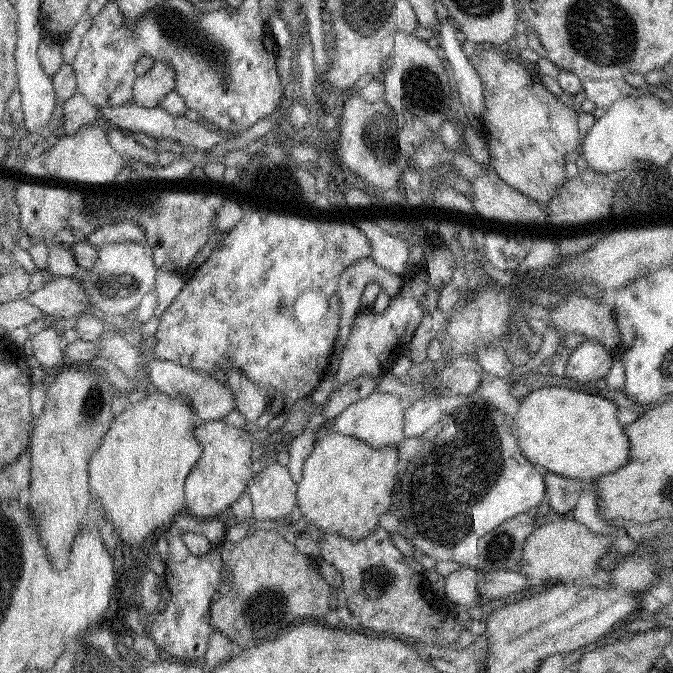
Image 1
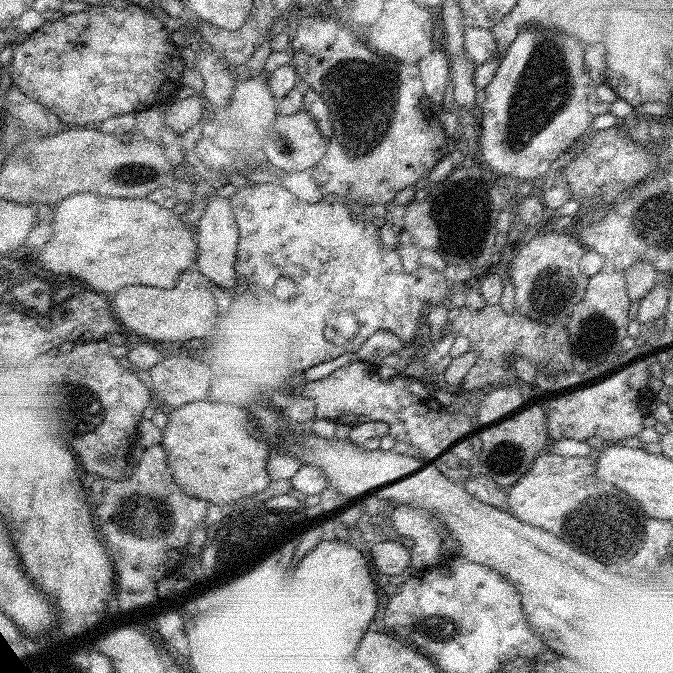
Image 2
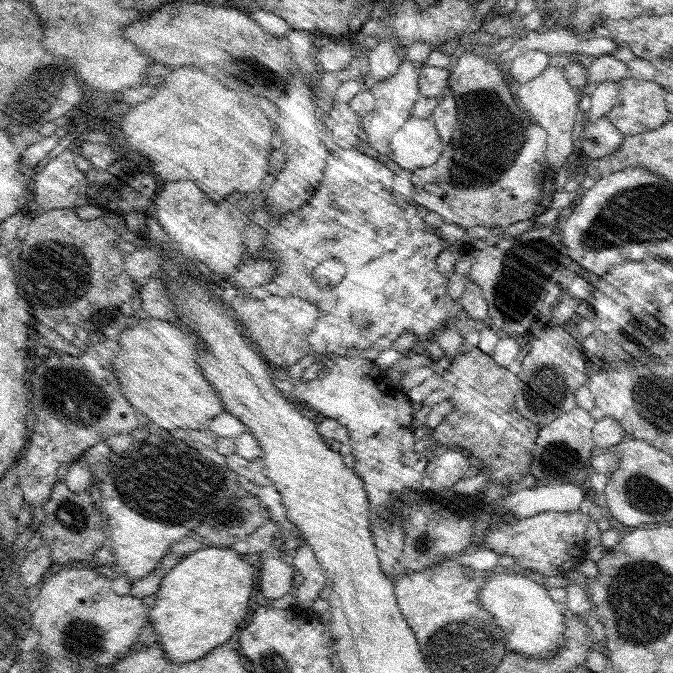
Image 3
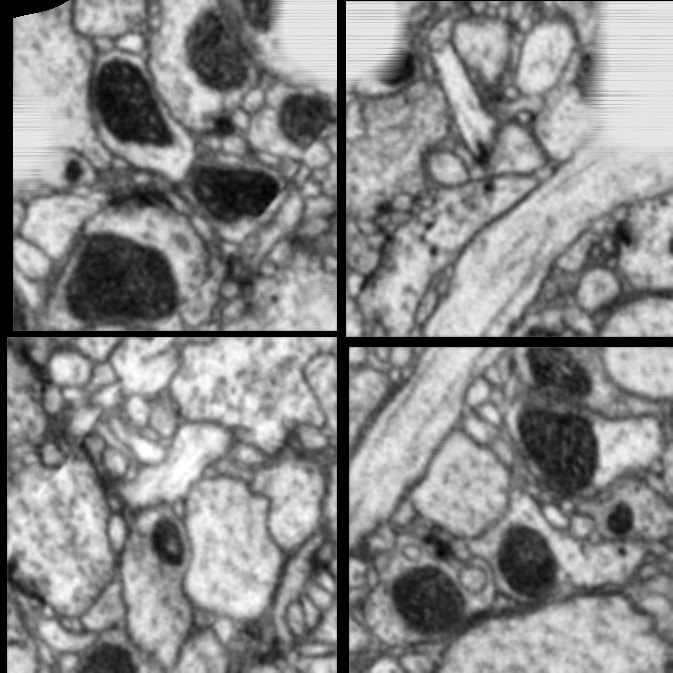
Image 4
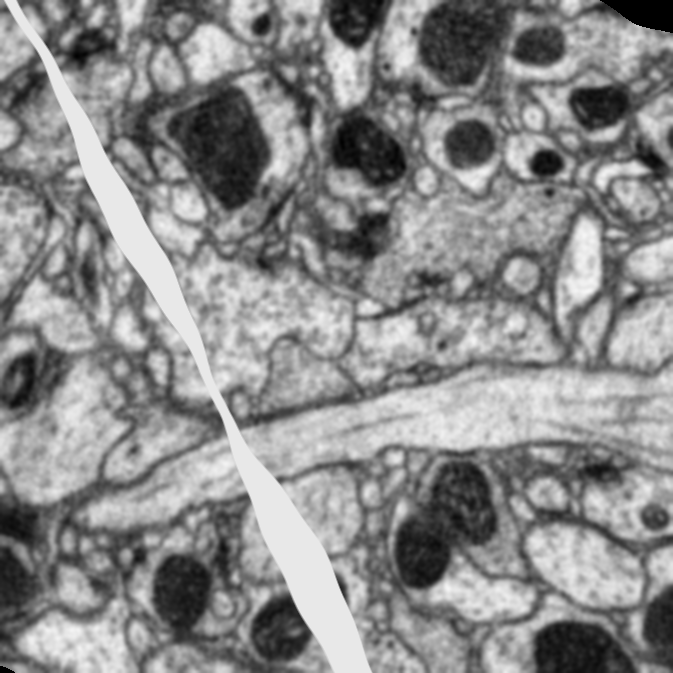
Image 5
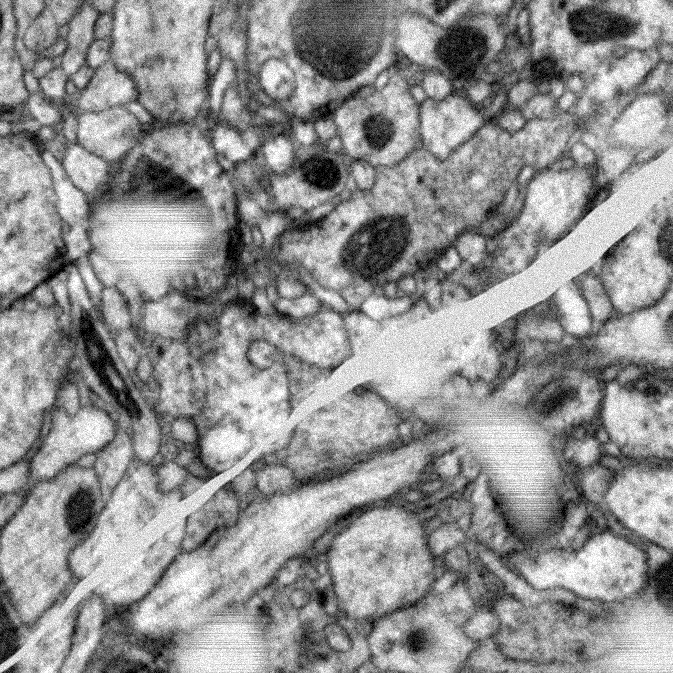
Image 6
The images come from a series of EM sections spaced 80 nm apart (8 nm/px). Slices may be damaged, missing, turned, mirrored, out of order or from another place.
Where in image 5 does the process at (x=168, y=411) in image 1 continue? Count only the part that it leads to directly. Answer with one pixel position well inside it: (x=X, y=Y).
(x=55, y=455)

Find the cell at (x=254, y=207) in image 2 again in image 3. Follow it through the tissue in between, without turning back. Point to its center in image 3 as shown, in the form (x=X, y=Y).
(x=389, y=289)

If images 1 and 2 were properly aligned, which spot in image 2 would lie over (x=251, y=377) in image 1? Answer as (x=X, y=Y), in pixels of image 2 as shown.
(x=271, y=297)

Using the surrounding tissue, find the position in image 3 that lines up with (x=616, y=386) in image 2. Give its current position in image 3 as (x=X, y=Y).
(x=560, y=525)

